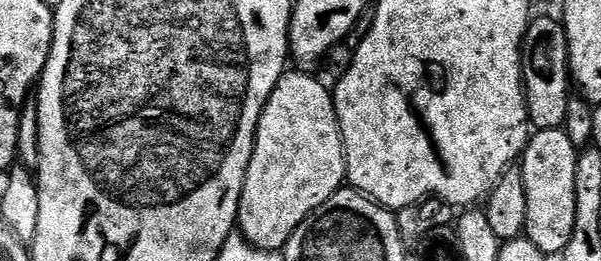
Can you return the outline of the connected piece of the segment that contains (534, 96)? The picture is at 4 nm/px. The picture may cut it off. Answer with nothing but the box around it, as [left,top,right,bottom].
[525,17,571,130]

